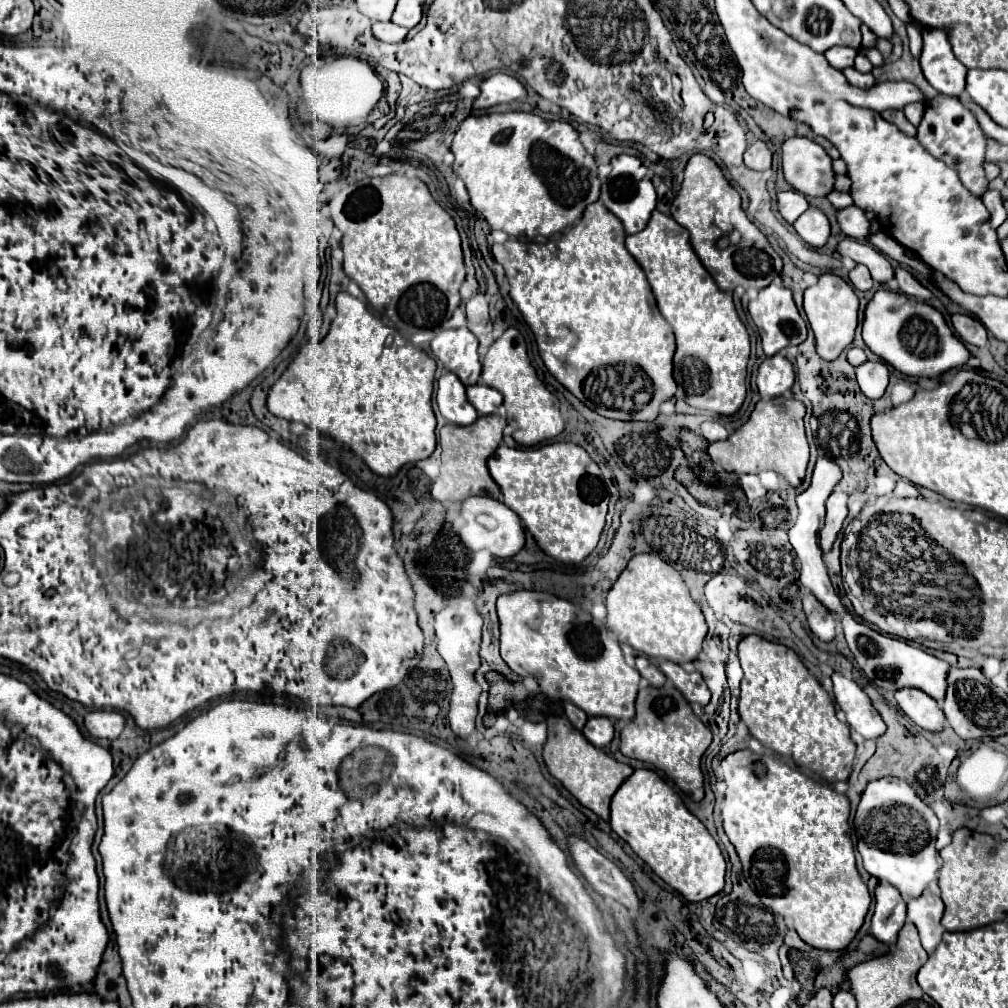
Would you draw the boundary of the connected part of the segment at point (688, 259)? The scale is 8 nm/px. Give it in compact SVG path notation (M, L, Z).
M660 211L652 213L652 221L646 225L646 229L626 237L626 249L644 269L650 281L650 287L654 291L658 309L662 317L674 329L674 335L676 335L674 379L680 391L684 393L686 403L704 411L718 413L718 415L734 415L746 399L746 375L748 375L746 365L750 359L750 335L736 313L732 295L716 287L714 279L696 257L688 239L688 231L682 225L678 225L672 217L662 215Z

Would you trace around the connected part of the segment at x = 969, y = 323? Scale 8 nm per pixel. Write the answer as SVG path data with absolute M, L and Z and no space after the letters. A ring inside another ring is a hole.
M956 313L956 315L952 315L952 325L954 325L954 331L958 333L958 337L964 343L970 343L970 345L976 345L976 347L988 345L988 331L976 317Z

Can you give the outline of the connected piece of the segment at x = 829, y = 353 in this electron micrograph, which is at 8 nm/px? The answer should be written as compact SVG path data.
M824 273L818 283L804 291L804 311L816 335L816 351L824 359L836 359L854 339L858 325L858 297L854 289L838 275Z

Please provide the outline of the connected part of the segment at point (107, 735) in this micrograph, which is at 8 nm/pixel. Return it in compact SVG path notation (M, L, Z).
M88 711L84 717L84 725L88 729L88 733L96 739L118 739L126 719L122 717L122 713L116 711Z

